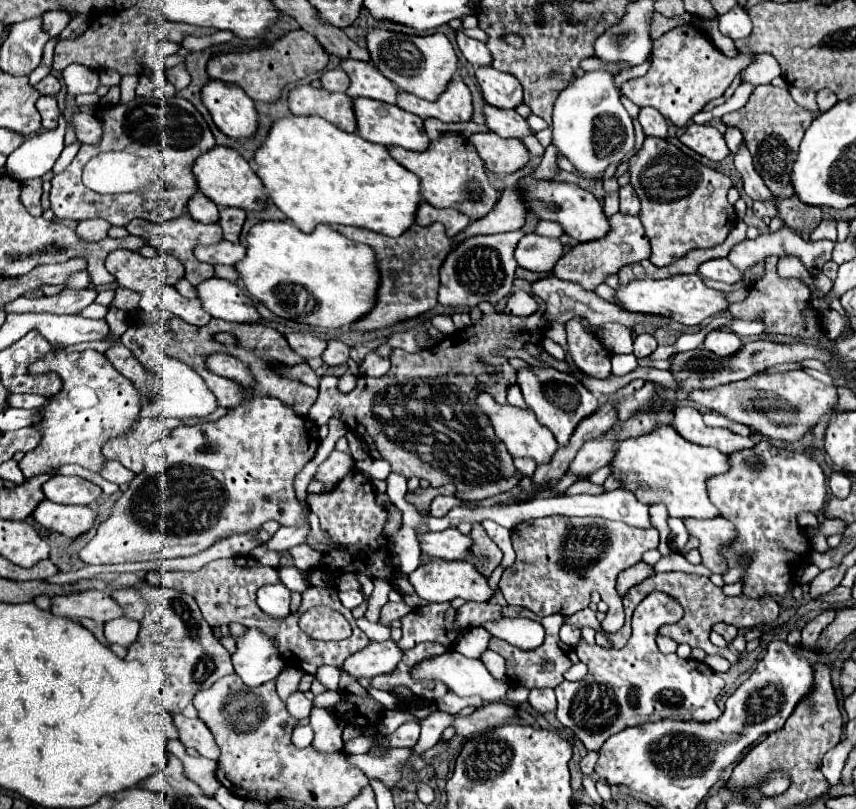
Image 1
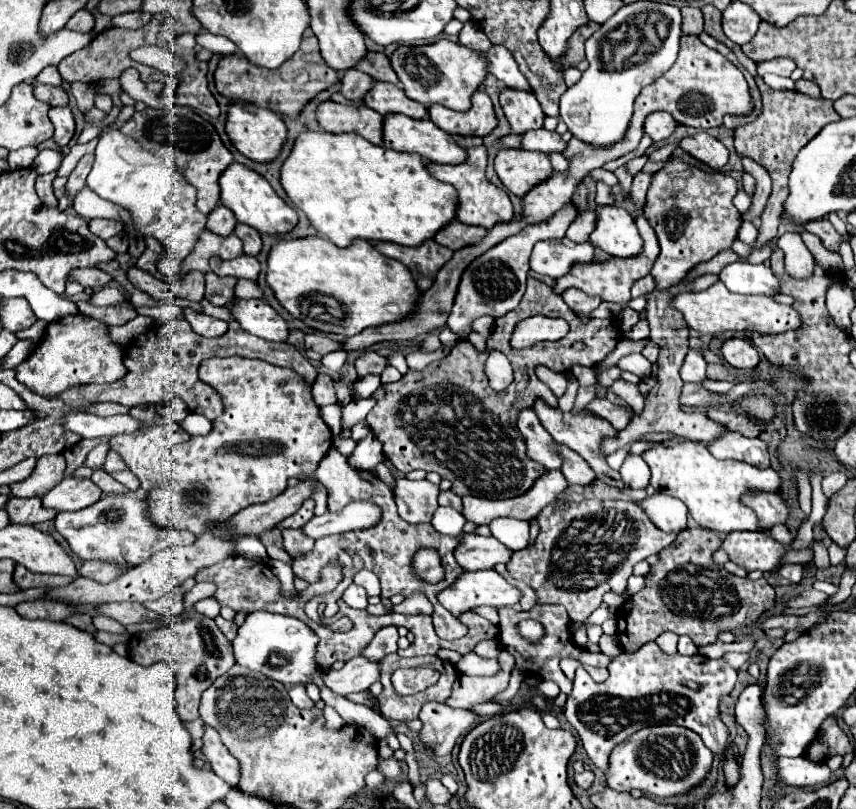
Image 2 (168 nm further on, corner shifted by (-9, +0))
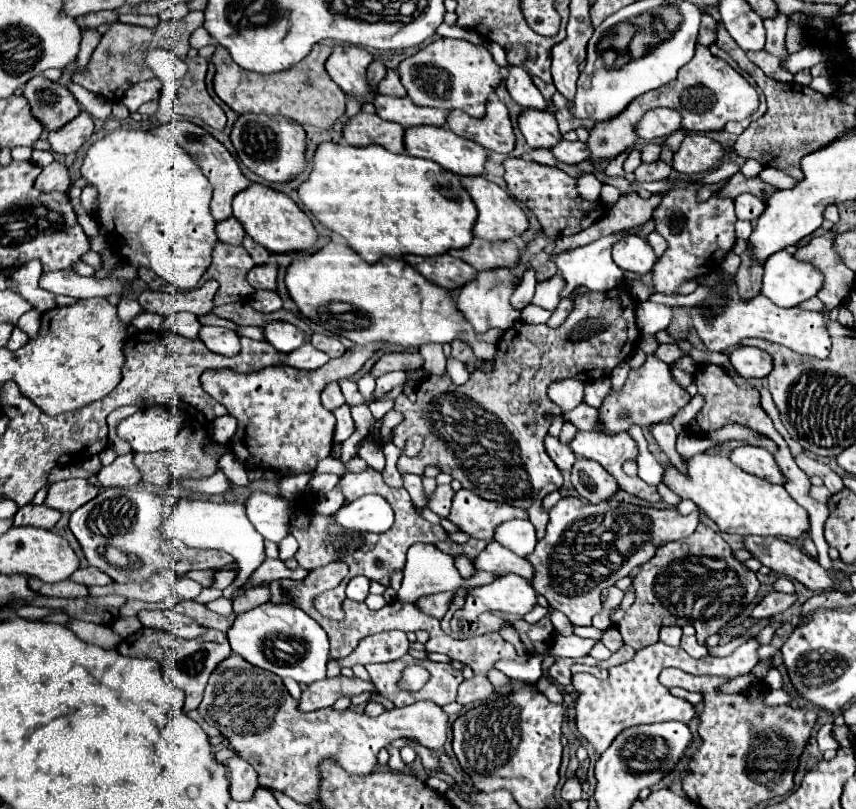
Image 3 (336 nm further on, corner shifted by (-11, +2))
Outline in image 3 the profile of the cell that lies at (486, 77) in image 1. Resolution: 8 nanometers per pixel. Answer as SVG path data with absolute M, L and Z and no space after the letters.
M524 110L518 118L518 128L530 148L550 150L562 138L556 118L550 112L542 110Z

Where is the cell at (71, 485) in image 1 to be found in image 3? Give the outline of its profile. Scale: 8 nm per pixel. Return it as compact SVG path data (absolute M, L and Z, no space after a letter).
M62 480L48 486L48 496L44 504L60 512L74 512L92 498L96 498L98 492L100 490L92 486L88 480Z

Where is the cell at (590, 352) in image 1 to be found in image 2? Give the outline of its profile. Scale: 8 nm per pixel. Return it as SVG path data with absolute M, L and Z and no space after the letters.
M618 378L618 380L616 380L612 386L610 386L610 390L612 390L612 392L618 396L618 398L622 398L622 400L624 400L628 406L632 406L634 414L640 414L640 410L644 408L644 396L640 394L638 384Z

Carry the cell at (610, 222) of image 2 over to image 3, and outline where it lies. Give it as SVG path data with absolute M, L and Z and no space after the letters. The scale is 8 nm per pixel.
M628 236L626 240L616 242L614 250L612 250L612 256L614 256L614 262L622 270L638 274L638 276L650 274L656 260L658 260L652 246L640 236Z

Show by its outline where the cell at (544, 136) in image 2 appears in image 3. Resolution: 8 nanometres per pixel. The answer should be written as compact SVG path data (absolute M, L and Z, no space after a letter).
M560 140L560 144L552 148L552 154L560 162L566 162L566 164L580 164L580 162L588 162L590 160L590 150L586 148L584 142Z

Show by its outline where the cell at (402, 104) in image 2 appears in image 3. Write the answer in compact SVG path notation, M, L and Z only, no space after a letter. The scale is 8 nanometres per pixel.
M378 94L374 106L376 106L376 112L382 120L398 122L404 128L412 128L412 126L446 126L446 116L448 116L446 110L416 106L408 96L394 98L394 96Z

